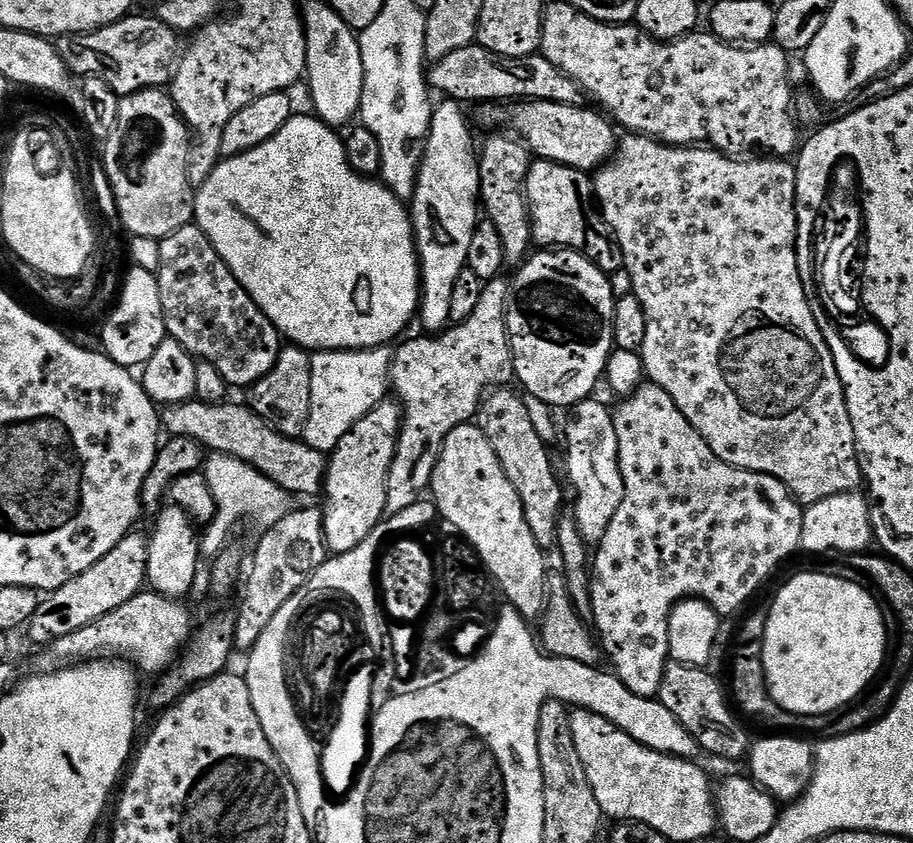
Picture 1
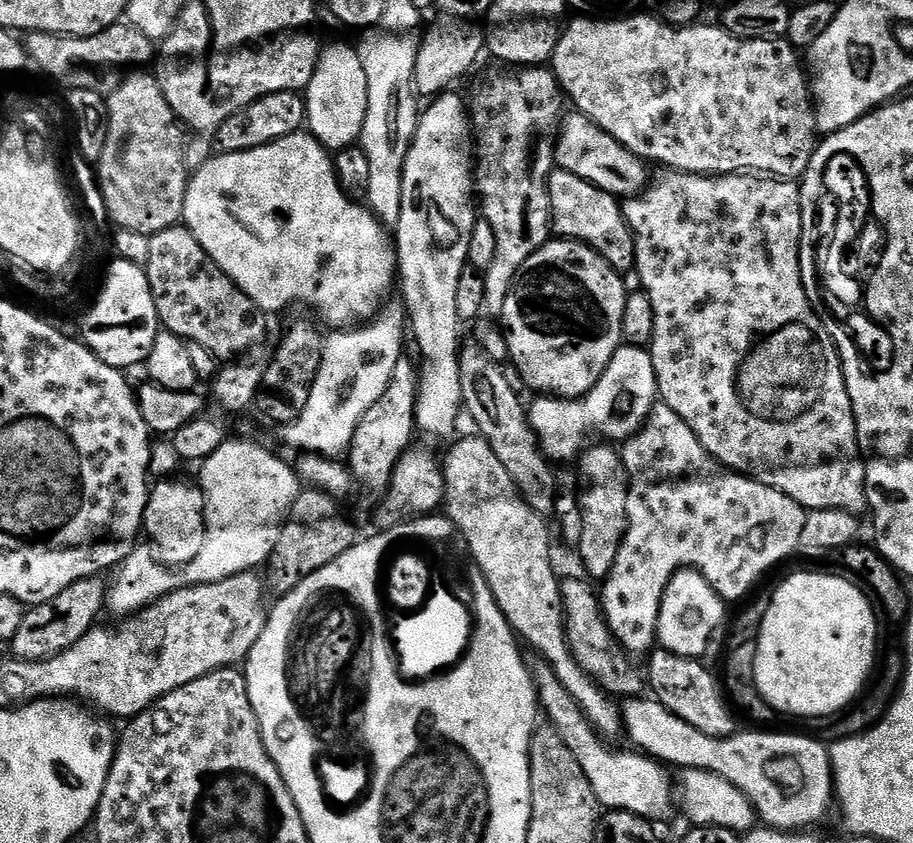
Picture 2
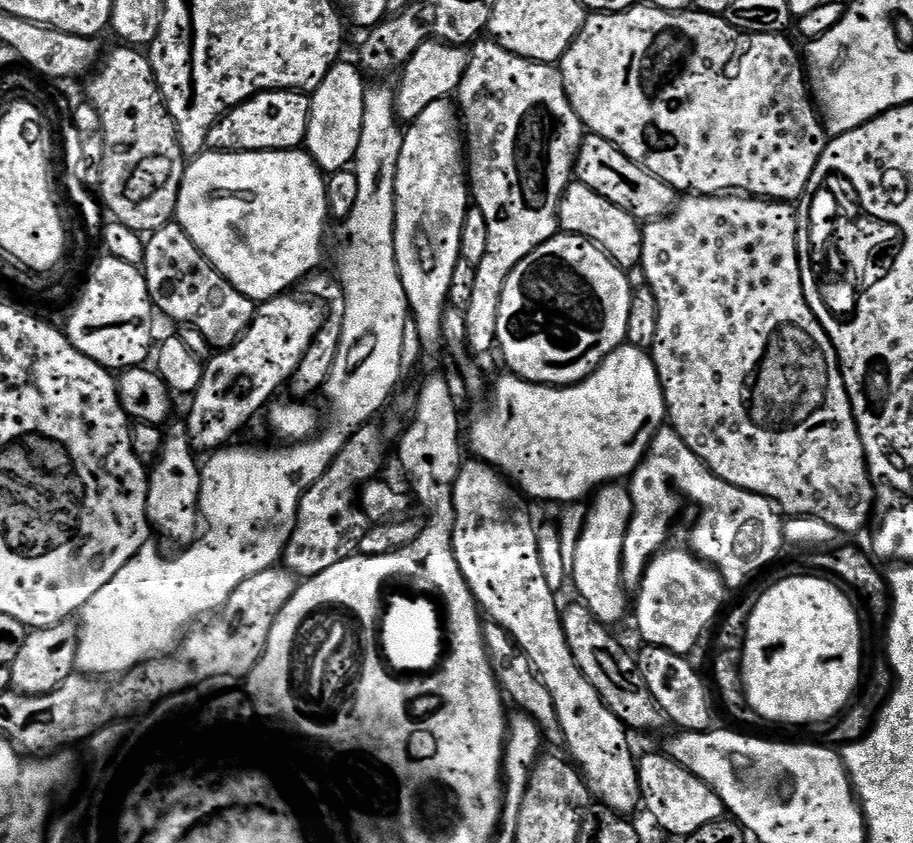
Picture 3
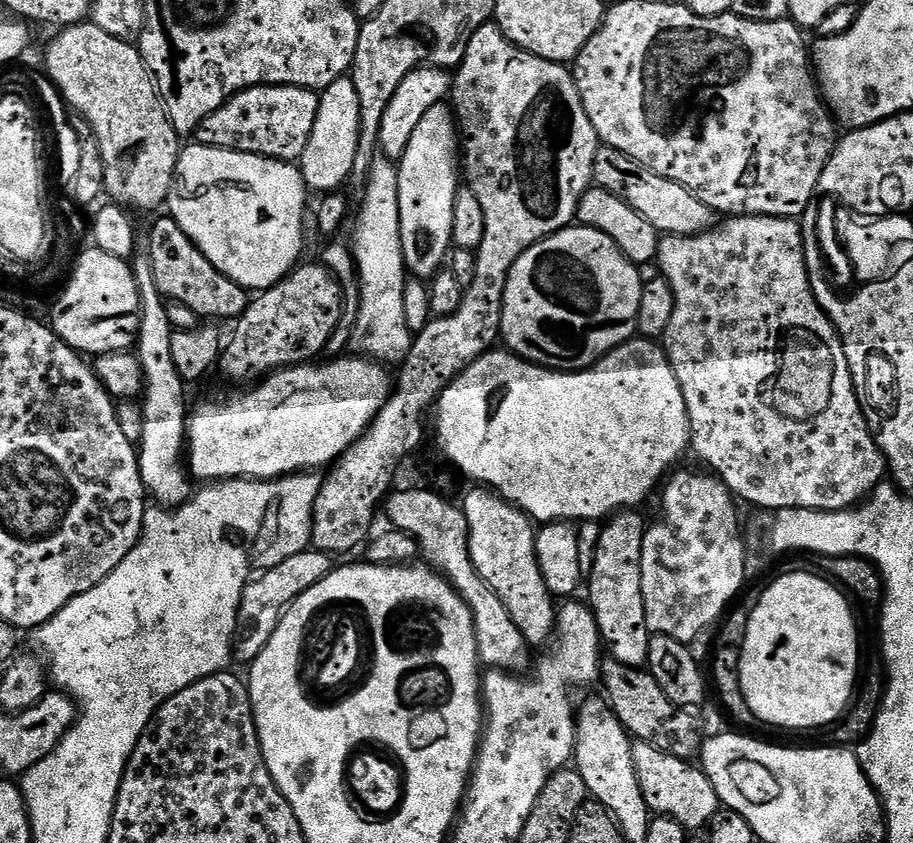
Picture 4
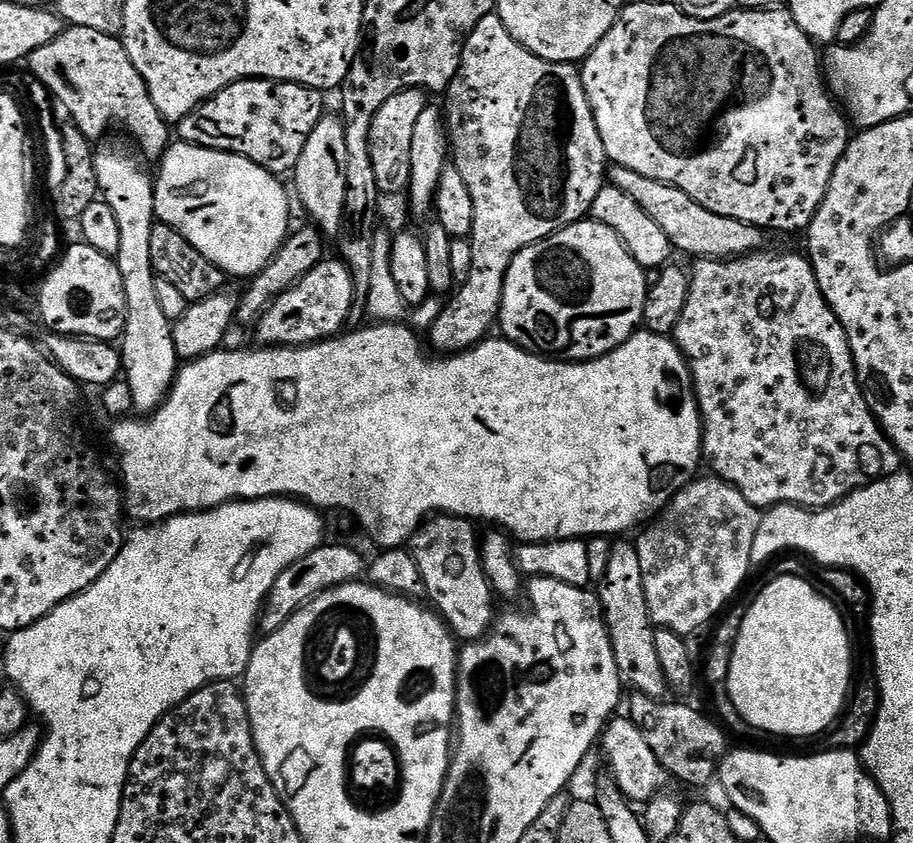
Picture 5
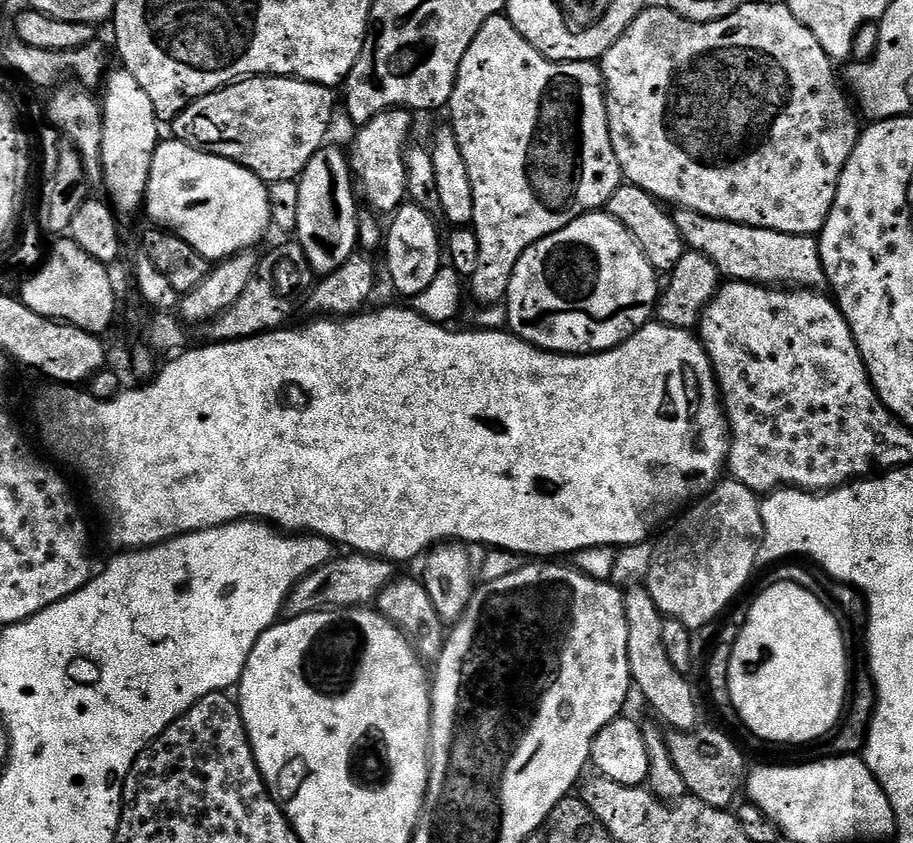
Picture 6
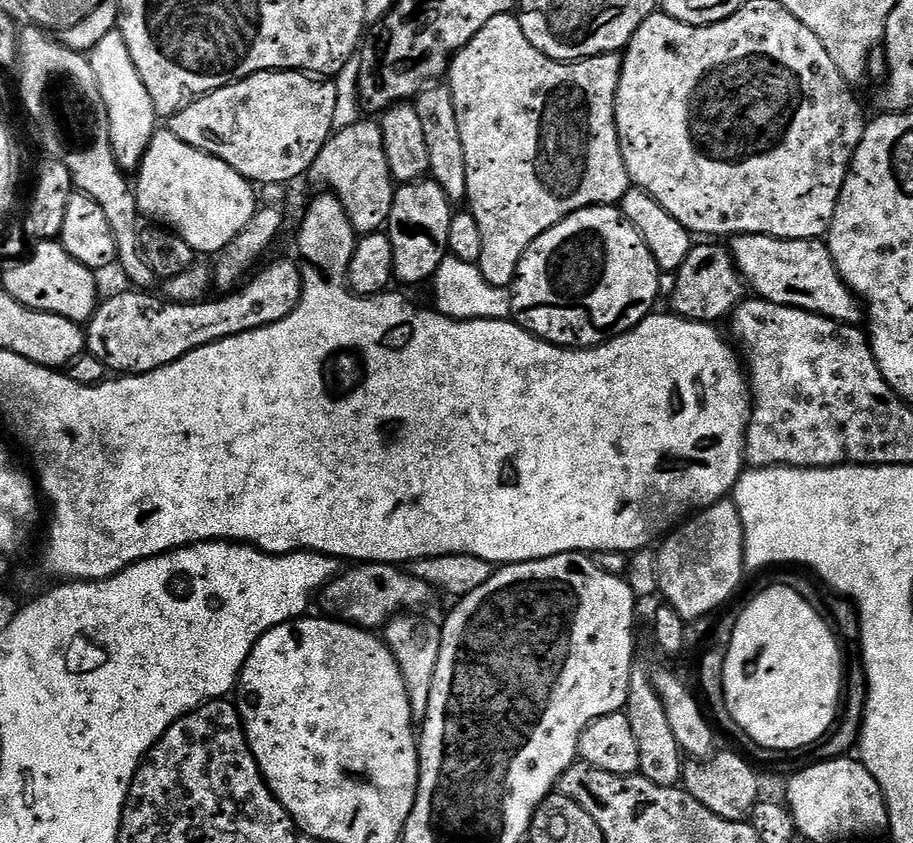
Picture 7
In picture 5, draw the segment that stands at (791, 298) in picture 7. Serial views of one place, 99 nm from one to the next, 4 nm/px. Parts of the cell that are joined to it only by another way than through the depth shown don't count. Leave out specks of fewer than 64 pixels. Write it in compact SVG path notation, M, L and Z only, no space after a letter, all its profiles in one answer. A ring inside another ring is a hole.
M612 164L606 173L607 183L618 186L622 194L630 194L654 222L658 222L658 227L666 233L666 238L670 238L673 249L677 253L685 252L688 256L709 256L712 262L720 262L723 256L728 258L744 258L763 242L765 233L761 229L753 228L746 222L738 222L734 218L726 218L722 214L714 214L706 210L706 206L698 206L690 194L682 194L669 184L658 182L654 178L645 178L642 174L635 173L634 170L626 170L626 166Z

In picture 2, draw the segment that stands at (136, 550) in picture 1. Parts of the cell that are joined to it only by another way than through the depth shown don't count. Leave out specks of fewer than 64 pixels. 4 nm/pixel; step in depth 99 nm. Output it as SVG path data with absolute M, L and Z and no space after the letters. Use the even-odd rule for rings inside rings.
M100 576L79 580L48 604L29 607L10 642L11 655L17 660L48 660L72 648L99 621L100 611L105 611L109 585L102 581Z

